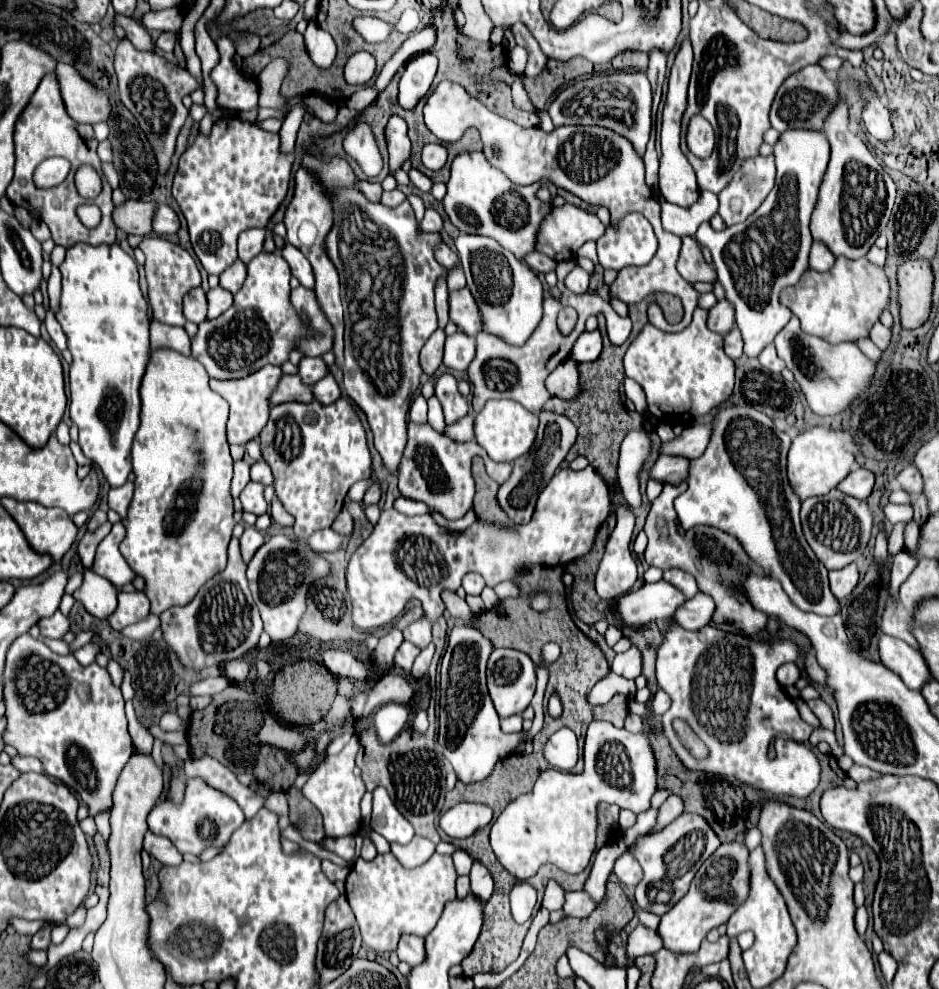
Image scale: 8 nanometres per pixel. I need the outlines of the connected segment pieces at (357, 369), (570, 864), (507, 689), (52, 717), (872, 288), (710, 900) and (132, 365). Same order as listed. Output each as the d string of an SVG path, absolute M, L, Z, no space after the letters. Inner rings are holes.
M307 156L303 158L303 166L315 172L335 198L335 226L327 236L327 250L339 276L341 272L361 276L349 280L349 284L343 284L341 288L345 304L343 390L367 416L373 444L385 468L391 474L397 474L407 442L411 380L419 380L423 374L419 366L419 350L437 330L433 288L437 278L447 274L433 256L433 248L441 240L441 234L419 232L413 208L407 200L397 208L369 202L353 188L357 178L343 158L317 160ZM403 266L405 278L399 276L403 274Z
M593 720L587 728L585 736L585 770L583 774L561 772L561 770L545 770L537 778L535 788L529 794L513 800L501 816L491 826L491 848L499 862L519 880L531 878L541 864L555 864L559 870L569 874L579 874L587 868L593 852L595 852L595 812L599 802L617 804L629 808L633 812L643 812L651 806L651 796L657 790L657 770L653 762L653 752L649 748L649 740L645 734L631 734L625 728L615 728L611 722Z
M491 656L487 662L487 688L501 718L521 714L535 690L535 664L529 656Z
M21 634L9 646L5 664L5 704L7 704L7 728L3 732L3 742L13 746L21 756L35 756L41 760L45 776L61 780L65 786L73 788L89 808L89 816L95 818L103 810L113 806L113 788L121 768L133 754L133 742L127 732L125 700L121 688L111 682L111 676L99 664L81 666L73 654L59 656L51 652L41 640Z
M841 256L829 272L807 270L797 284L787 286L781 292L781 304L787 306L801 320L801 328L807 334L831 340L831 344L839 344L845 340L855 342L863 336L869 336L869 326L879 320L879 314L887 308L887 302L887 276L883 268L871 264L867 258L849 260Z
M721 844L697 870L689 892L685 898L681 898L667 914L661 916L661 922L655 930L641 928L641 924L629 934L627 942L627 956L635 960L637 956L651 954L661 950L661 940L663 948L675 952L675 954L689 954L697 952L701 940L707 936L711 928L717 928L729 920L729 916L737 910L741 902L745 902L745 896L749 892L749 866L747 866L747 856L749 850L743 844Z
M75 244L67 250L65 262L59 266L63 274L63 294L57 320L73 354L69 368L69 412L79 428L79 446L85 456L97 464L111 486L121 486L131 474L129 444L139 428L139 384L149 360L149 304L139 288L139 272L135 260L121 250L119 244Z

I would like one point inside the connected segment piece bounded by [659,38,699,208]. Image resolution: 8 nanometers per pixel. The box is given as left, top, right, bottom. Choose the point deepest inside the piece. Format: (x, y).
(677, 183)

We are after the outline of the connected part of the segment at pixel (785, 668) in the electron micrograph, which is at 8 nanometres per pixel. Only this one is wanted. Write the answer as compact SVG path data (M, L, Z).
M787 662L783 666L777 668L777 680L781 686L787 686L787 684L795 684L799 678L799 668L793 664L793 662Z

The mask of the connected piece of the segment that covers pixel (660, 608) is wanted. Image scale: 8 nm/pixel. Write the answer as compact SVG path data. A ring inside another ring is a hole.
M659 580L617 598L615 612L625 626L639 628L649 622L667 620L677 610L677 604L683 604L681 592Z

